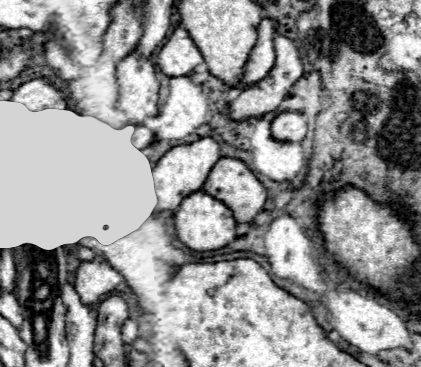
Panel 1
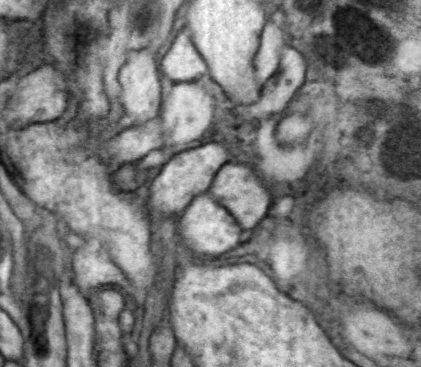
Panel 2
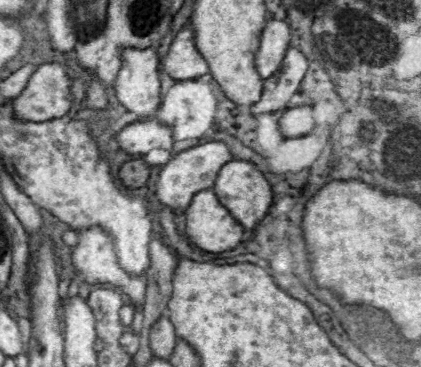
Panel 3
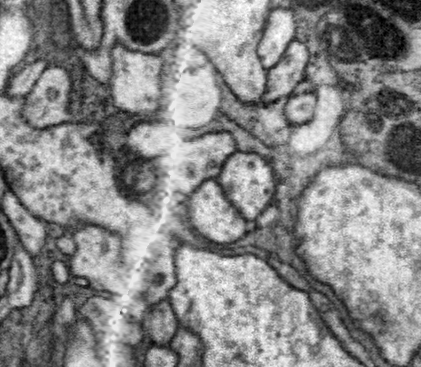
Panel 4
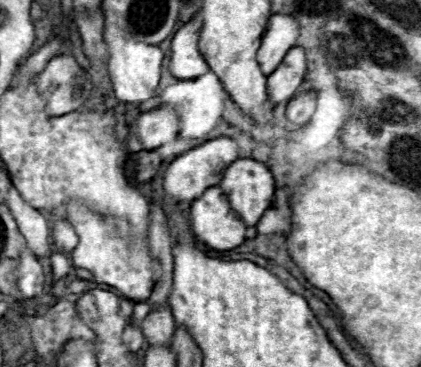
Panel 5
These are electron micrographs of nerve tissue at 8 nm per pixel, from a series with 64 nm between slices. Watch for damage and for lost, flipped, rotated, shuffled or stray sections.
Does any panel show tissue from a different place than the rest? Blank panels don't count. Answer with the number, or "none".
none

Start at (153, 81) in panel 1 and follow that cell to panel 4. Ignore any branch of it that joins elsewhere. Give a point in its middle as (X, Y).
(134, 89)

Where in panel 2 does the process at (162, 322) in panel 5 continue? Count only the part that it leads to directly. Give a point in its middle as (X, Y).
(163, 342)

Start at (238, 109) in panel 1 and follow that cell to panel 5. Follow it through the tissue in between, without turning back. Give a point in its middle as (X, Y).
(283, 82)

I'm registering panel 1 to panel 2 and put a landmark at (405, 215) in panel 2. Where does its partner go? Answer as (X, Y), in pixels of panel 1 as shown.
(403, 208)

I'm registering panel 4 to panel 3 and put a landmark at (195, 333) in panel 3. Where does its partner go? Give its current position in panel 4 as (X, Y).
(196, 326)

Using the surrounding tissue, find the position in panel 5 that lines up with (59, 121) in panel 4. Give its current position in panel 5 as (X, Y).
(60, 114)

